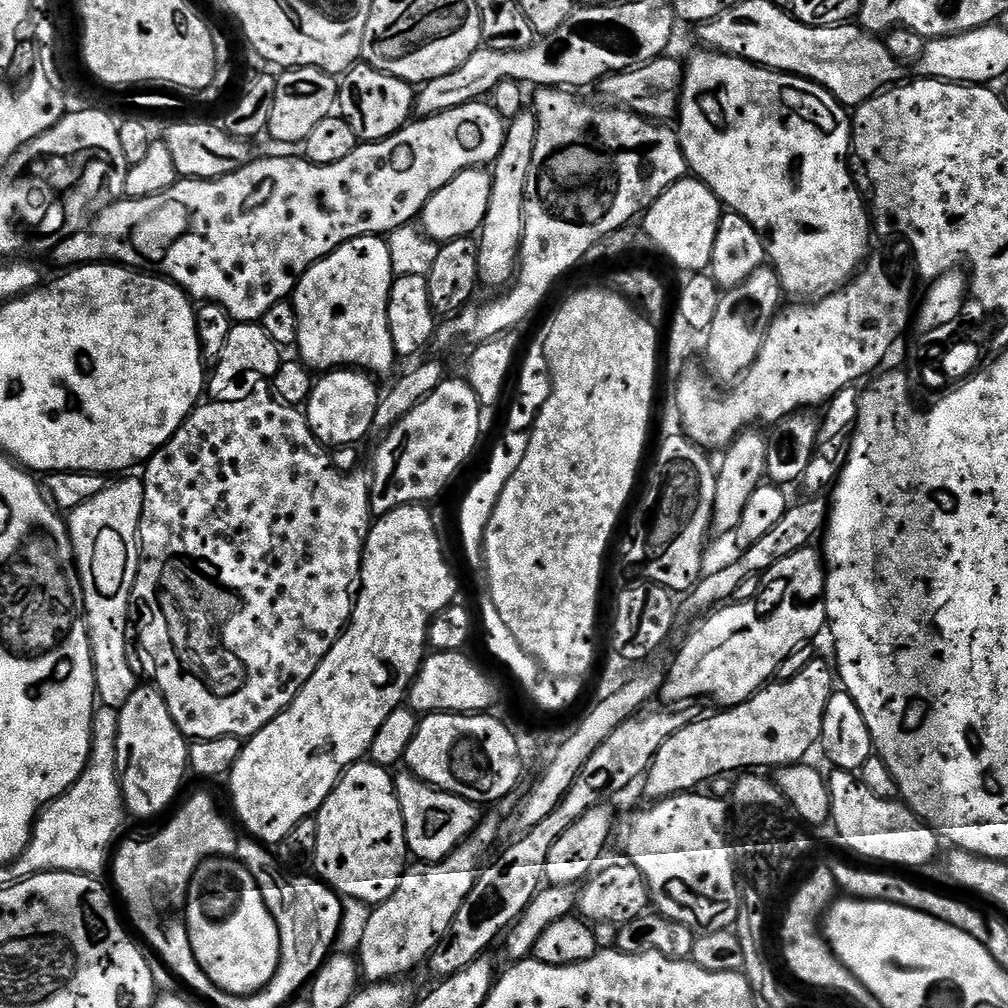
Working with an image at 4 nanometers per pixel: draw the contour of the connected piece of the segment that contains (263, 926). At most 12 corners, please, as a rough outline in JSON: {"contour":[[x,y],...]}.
{"contour":[[232,856],[192,874],[198,966],[243,998],[280,969],[278,926]]}

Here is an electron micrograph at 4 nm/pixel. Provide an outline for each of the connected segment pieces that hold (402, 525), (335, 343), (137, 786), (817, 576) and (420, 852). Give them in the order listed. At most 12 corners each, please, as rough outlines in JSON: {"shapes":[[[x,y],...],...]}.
{"shapes":[[[424,504],[373,523],[352,619],[226,777],[279,846],[371,753],[460,584]],[[380,234],[311,264],[299,359],[376,378],[398,363]],[[155,686],[119,708],[124,807],[163,817],[190,772],[189,741]],[[809,546],[755,599],[707,613],[666,668],[669,705],[746,702],[828,623]],[[407,770],[394,779],[409,853],[446,859],[481,809]]]}

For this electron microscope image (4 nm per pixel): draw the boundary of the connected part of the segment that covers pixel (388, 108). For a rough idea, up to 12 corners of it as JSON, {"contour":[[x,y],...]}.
{"contour":[[366,63],[339,77],[338,112],[357,141],[413,119],[413,85]]}

